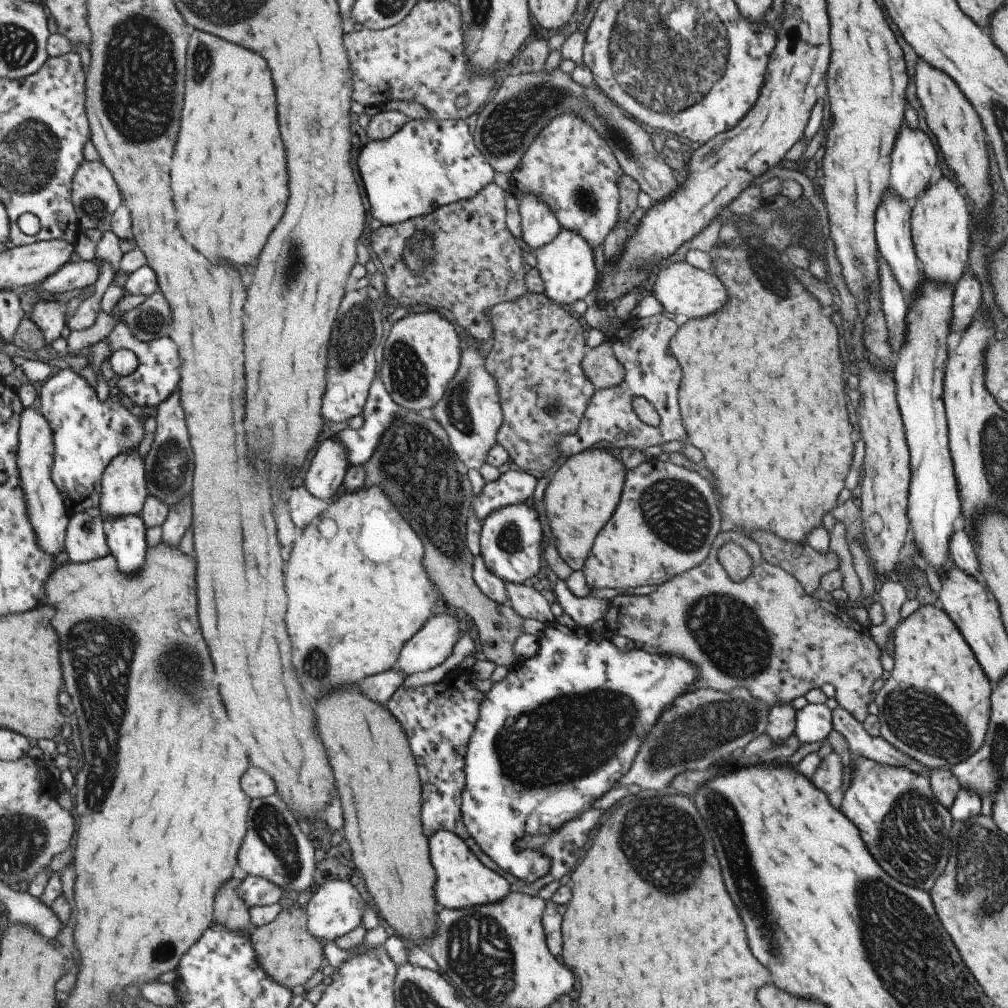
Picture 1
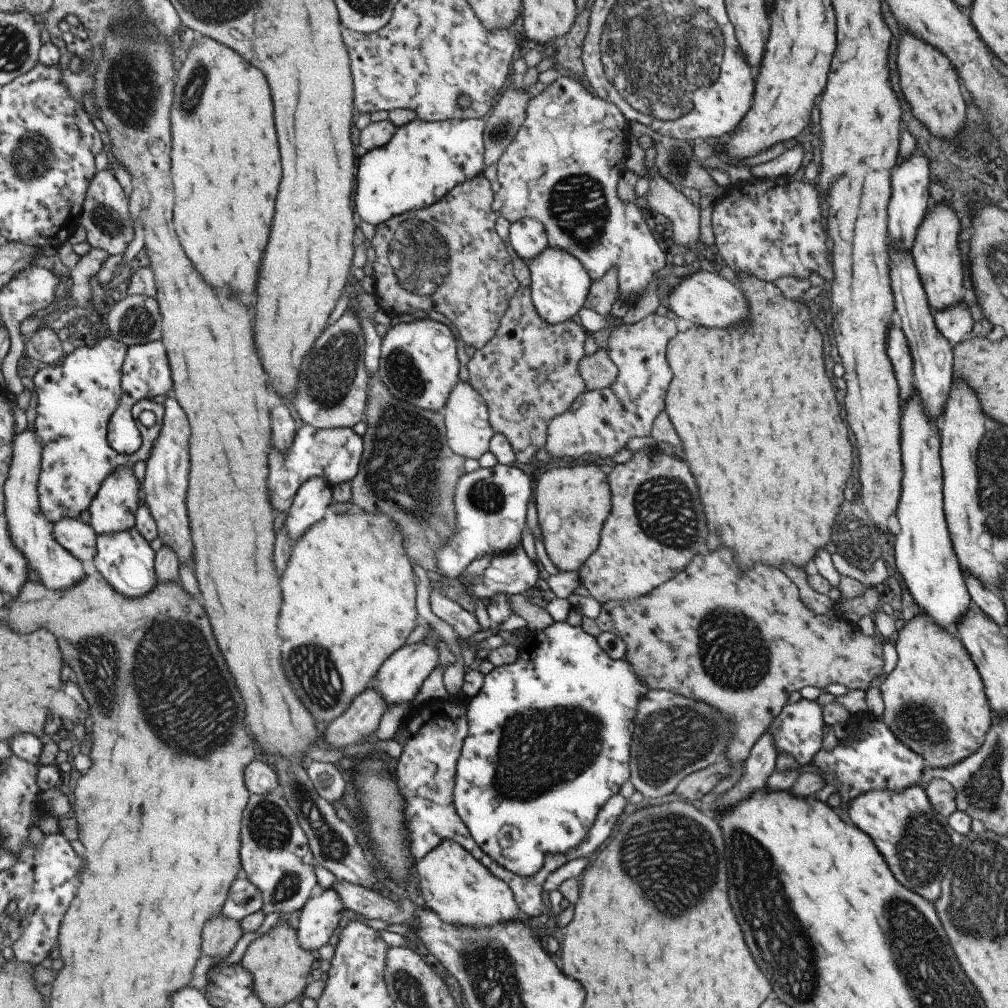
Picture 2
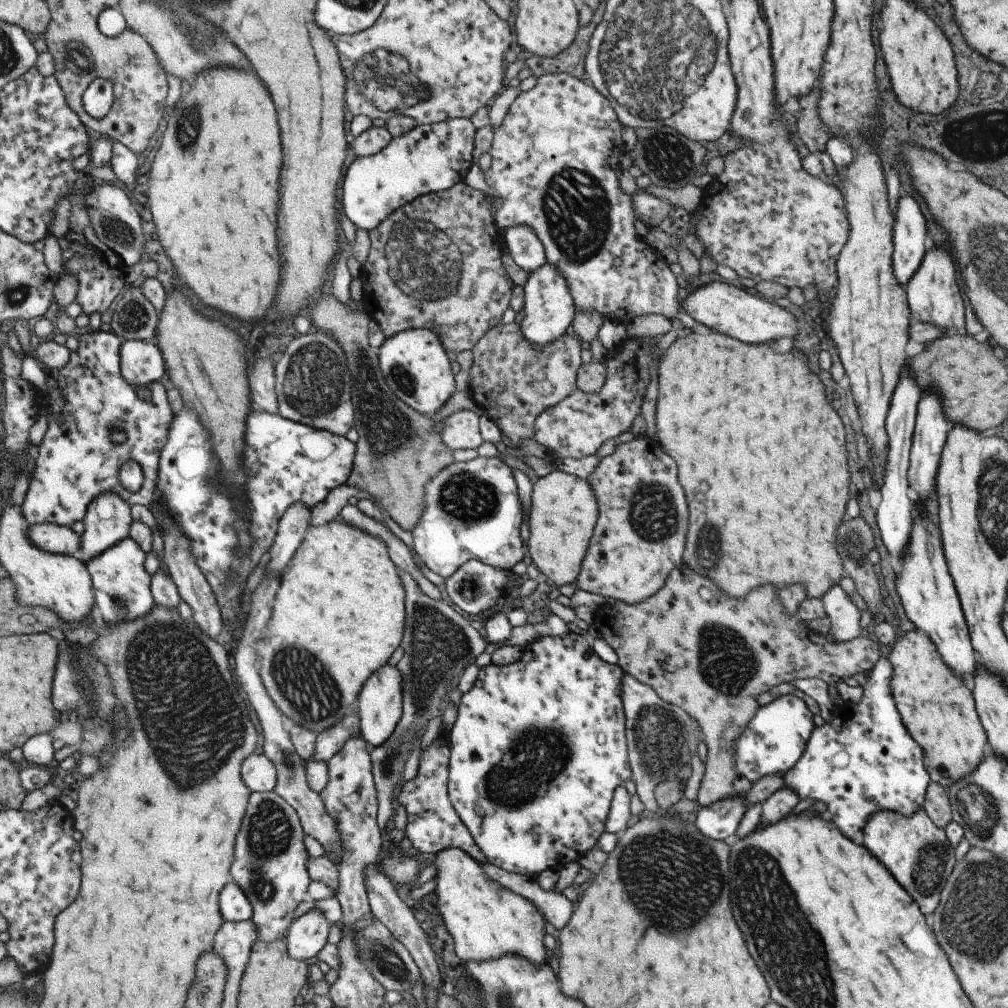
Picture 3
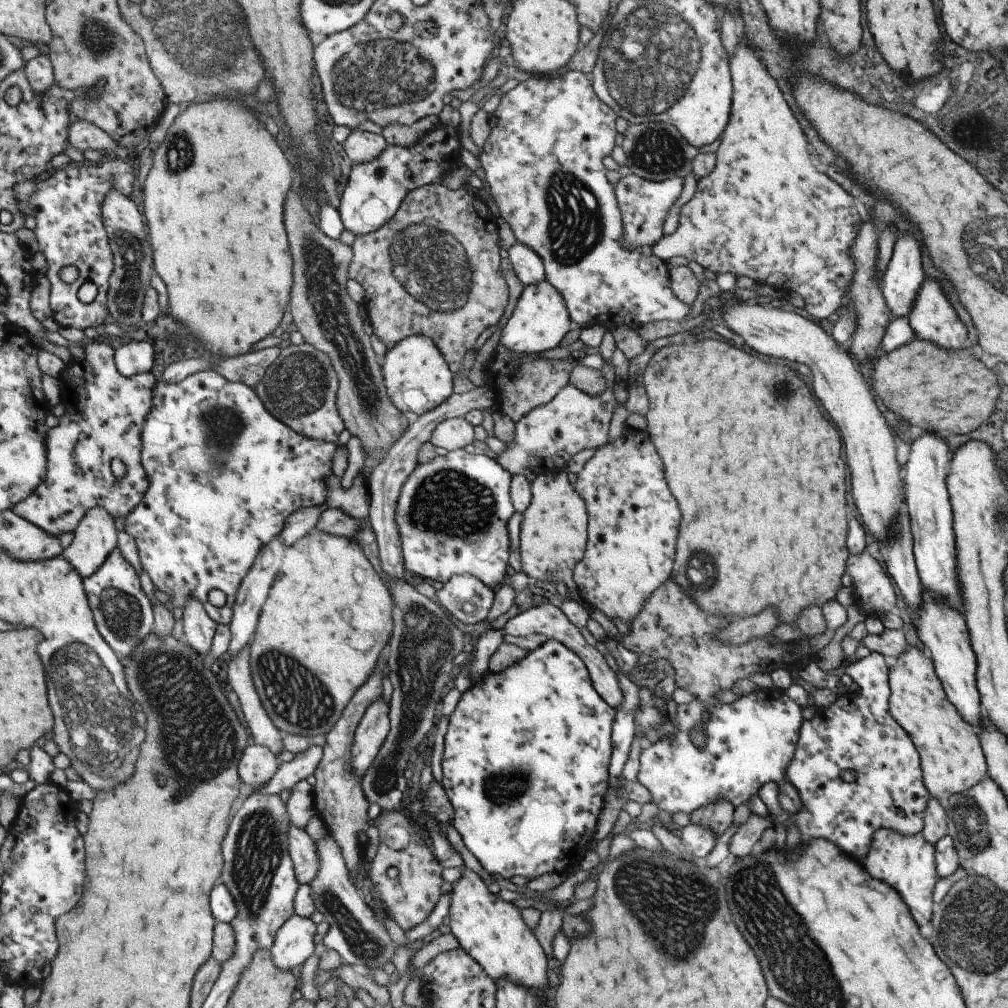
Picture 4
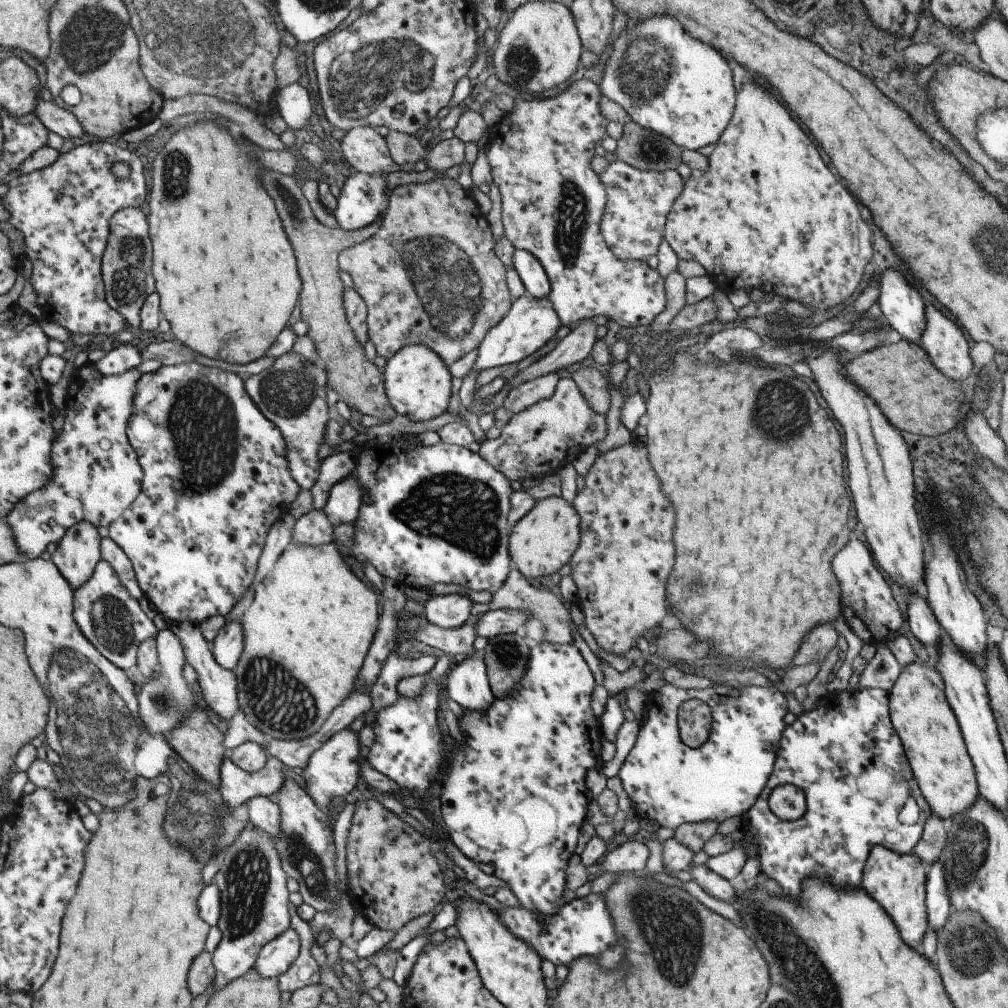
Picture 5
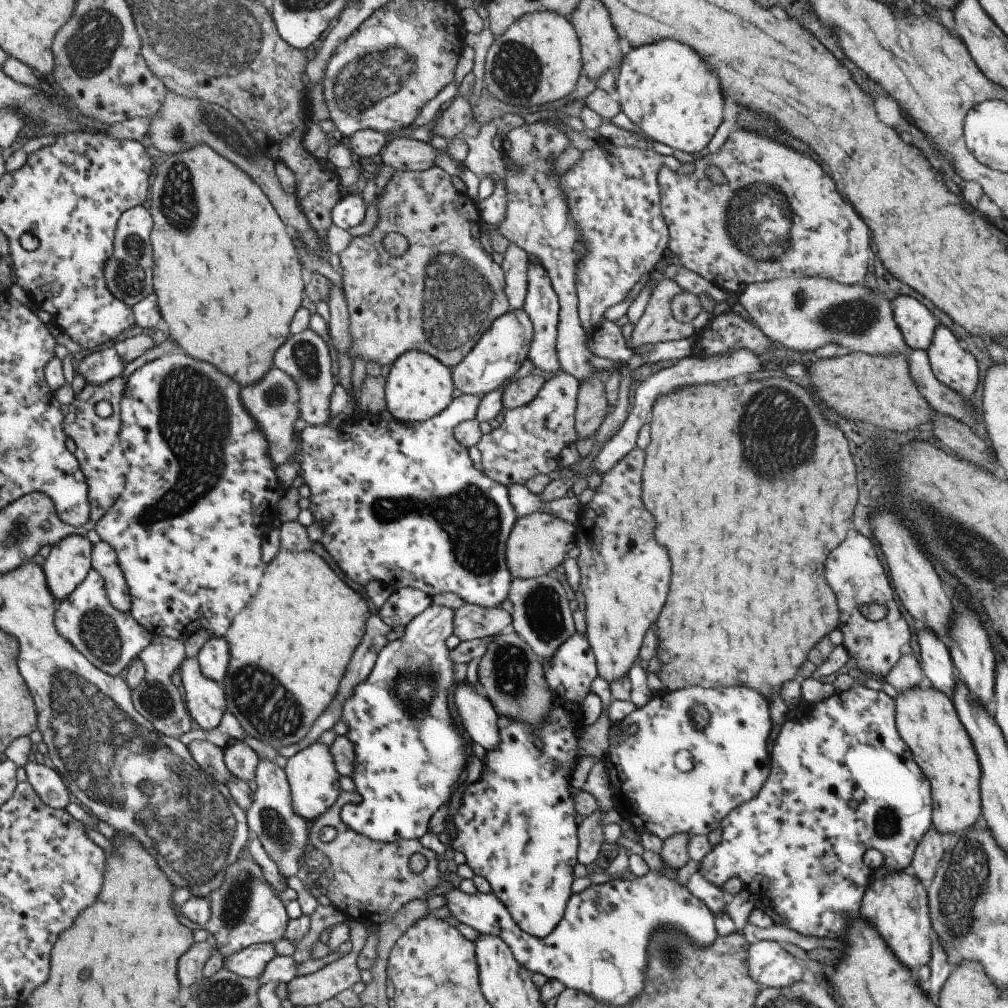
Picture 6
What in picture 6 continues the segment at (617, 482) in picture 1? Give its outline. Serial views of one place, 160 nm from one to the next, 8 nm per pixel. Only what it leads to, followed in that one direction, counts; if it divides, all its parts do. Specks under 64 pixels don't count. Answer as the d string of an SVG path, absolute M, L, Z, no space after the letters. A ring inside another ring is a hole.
M534 512L521 517L515 525L514 531L508 540L506 550L508 564L514 577L522 579L534 579L545 576L555 570L555 566L561 565L565 554L576 546L573 542L575 528L570 522L548 512Z

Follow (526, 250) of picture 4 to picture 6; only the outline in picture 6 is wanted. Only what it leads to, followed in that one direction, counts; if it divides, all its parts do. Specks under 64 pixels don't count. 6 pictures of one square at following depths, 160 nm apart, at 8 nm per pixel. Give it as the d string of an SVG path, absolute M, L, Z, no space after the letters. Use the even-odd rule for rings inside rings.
M530 260L529 286L526 296L524 309L534 321L535 336L534 342L531 345L530 360L535 371L543 373L550 377L560 372L559 363L555 356L555 339L556 339L556 319L557 319L557 300L555 289L549 274L549 271L541 264L534 263Z

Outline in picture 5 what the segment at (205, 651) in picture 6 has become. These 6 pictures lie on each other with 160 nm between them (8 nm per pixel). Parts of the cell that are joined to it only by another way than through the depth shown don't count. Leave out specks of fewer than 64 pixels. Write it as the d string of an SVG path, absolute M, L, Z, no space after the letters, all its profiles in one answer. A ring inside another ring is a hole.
M241 618L227 622L219 630L211 646L215 658L223 668L235 670L243 656L245 637Z

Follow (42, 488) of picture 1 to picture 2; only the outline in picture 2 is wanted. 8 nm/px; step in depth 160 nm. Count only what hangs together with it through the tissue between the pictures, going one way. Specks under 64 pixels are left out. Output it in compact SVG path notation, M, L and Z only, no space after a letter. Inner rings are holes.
M35 427L24 429L14 440L14 460L11 476L6 484L6 515L10 526L11 538L25 553L30 568L34 570L42 583L50 589L66 590L86 578L89 566L69 552L54 535L56 523L50 521L42 511L38 484L42 471L43 444Z

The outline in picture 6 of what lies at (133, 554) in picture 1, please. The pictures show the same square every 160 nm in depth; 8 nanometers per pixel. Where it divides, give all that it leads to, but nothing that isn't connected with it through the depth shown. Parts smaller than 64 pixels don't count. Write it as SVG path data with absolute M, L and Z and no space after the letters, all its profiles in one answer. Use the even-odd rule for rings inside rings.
M97 569L76 588L69 599L58 604L56 625L59 632L70 640L79 652L86 653L99 668L110 675L119 676L129 664L152 643L153 633L139 624L132 611L119 610L109 598L105 579Z

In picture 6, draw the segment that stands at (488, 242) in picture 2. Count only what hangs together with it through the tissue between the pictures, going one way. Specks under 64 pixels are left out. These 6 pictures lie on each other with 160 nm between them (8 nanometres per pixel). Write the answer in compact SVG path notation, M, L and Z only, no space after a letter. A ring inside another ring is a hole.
M436 166L426 171L396 171L385 186L384 194L377 199L380 200L378 202L380 221L375 230L364 237L353 237L349 246L339 255L343 270L344 292L352 316L352 358L355 360L358 356L362 356L366 361L387 366L387 364L395 364L405 352L411 349L419 349L437 357L453 370L474 350L482 336L491 328L491 325L511 310L510 300L506 293L506 276L503 267L493 261L491 255L485 252L485 248L481 244L481 233L484 231L485 220L482 218L480 208L467 193L455 190L455 186L451 182L451 175ZM387 232L399 232L409 240L409 248L405 253L396 257L391 256L385 250L383 238L385 238Z

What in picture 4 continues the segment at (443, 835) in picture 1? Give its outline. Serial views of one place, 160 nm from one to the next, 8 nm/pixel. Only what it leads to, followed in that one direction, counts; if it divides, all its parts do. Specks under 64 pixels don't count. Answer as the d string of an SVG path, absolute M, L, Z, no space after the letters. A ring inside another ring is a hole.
M463 867L460 878L449 889L449 929L459 946L478 960L497 984L499 979L511 979L535 991L536 995L545 994L549 972L547 956L537 936L523 920L521 909L511 903L505 894L489 892L481 876L471 868Z

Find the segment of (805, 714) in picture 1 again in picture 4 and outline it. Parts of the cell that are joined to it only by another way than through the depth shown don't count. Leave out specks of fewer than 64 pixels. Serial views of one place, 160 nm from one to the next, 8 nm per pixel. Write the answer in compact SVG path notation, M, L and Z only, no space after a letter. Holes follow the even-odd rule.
M775 687L759 689L753 694L740 697L735 702L716 704L715 707L703 707L695 700L689 704L677 705L675 740L672 742L665 736L640 752L637 782L650 792L650 802L654 802L659 810L670 813L690 814L699 807L716 803L719 799L727 799L735 808L741 803L748 802L750 796L756 794L765 783L778 784L785 798L793 798L793 808L799 808L797 791L787 782L784 774L794 755L799 725L804 720L801 717L801 710L796 702ZM703 711L708 712L708 720L701 726L704 743L697 746L692 743L689 732L702 720Z

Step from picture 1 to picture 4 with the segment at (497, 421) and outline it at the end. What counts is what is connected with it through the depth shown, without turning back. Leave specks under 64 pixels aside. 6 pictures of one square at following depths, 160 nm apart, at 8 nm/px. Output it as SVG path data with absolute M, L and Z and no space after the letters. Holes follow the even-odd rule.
M455 417L442 422L434 432L432 440L435 446L440 446L447 451L454 451L465 448L467 444L475 442L476 428L463 417Z

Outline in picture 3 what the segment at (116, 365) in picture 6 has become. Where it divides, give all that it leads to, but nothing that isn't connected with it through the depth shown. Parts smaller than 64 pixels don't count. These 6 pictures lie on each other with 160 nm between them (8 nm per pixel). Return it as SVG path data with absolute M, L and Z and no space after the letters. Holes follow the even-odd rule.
M124 341L122 375L132 385L151 385L165 376L165 358L153 342Z

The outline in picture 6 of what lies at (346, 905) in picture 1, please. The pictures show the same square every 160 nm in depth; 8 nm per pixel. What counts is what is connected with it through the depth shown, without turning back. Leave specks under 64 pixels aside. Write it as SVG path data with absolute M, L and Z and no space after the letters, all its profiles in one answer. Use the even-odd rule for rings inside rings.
M259 943L243 949L240 953L225 957L223 968L239 976L257 979L267 968L267 964L277 958L277 946L273 943Z

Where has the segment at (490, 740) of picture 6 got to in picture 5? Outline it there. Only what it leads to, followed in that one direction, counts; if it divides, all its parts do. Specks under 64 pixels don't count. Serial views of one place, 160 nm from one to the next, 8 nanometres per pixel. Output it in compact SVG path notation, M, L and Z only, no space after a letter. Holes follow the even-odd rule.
M484 651L462 658L447 676L447 693L463 710L487 710L495 699L488 677L488 666Z

